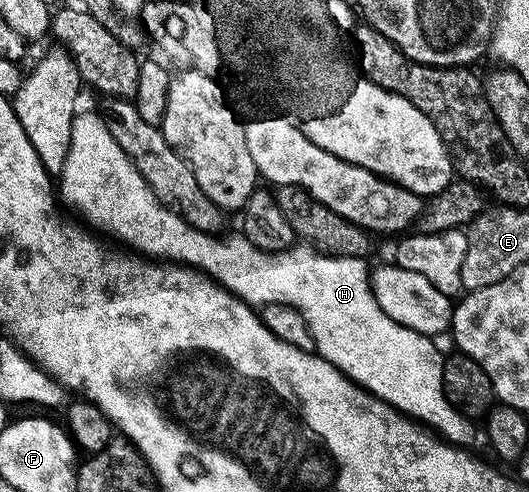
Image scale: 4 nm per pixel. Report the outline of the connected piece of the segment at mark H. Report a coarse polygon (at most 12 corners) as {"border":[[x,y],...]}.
{"border":[[81,111],[60,196],[145,257],[255,308],[293,306],[319,357],[471,452],[444,354],[381,308],[361,258],[268,254],[162,205]]}

